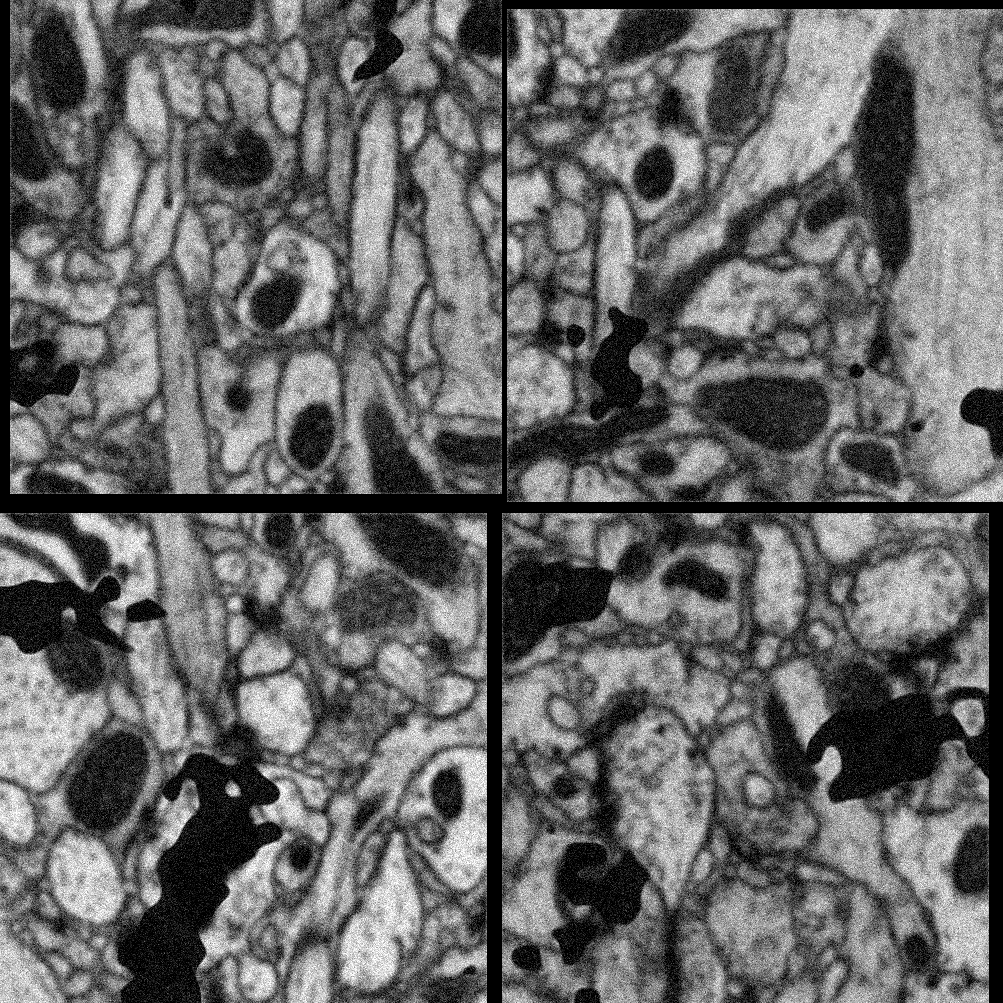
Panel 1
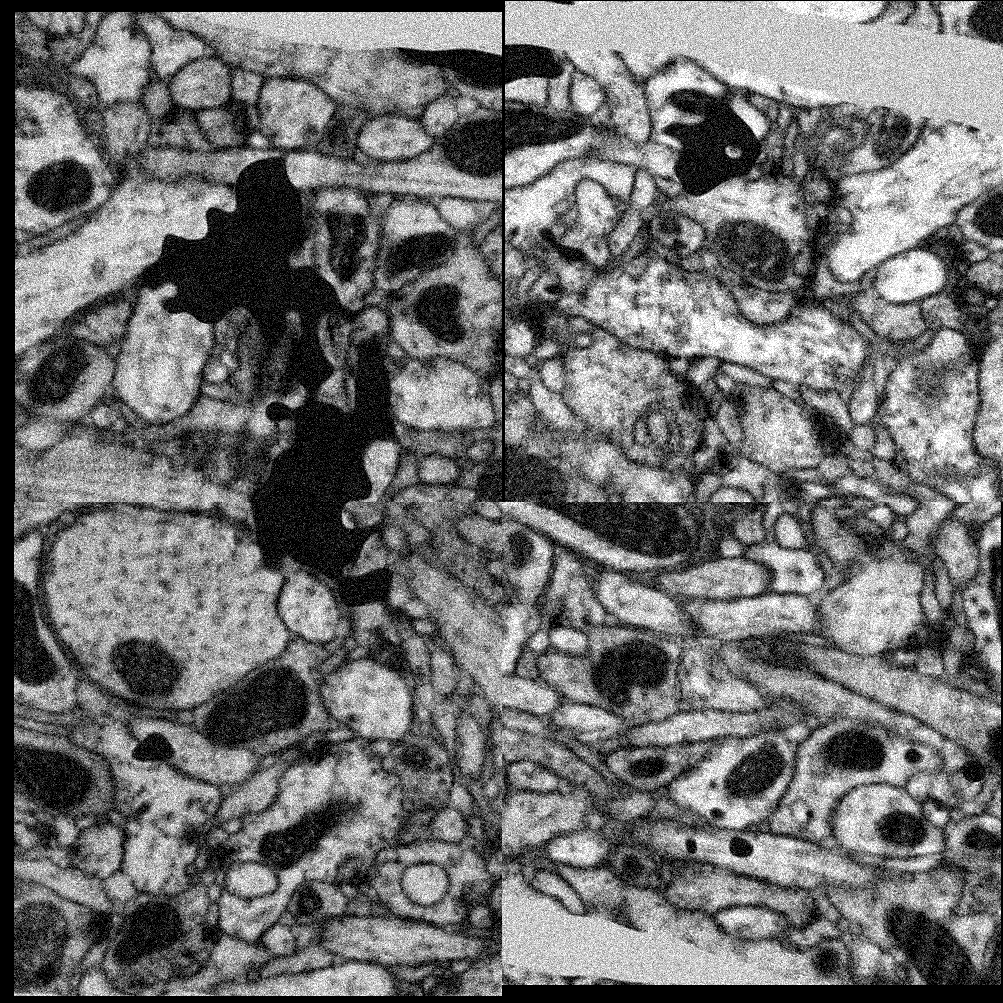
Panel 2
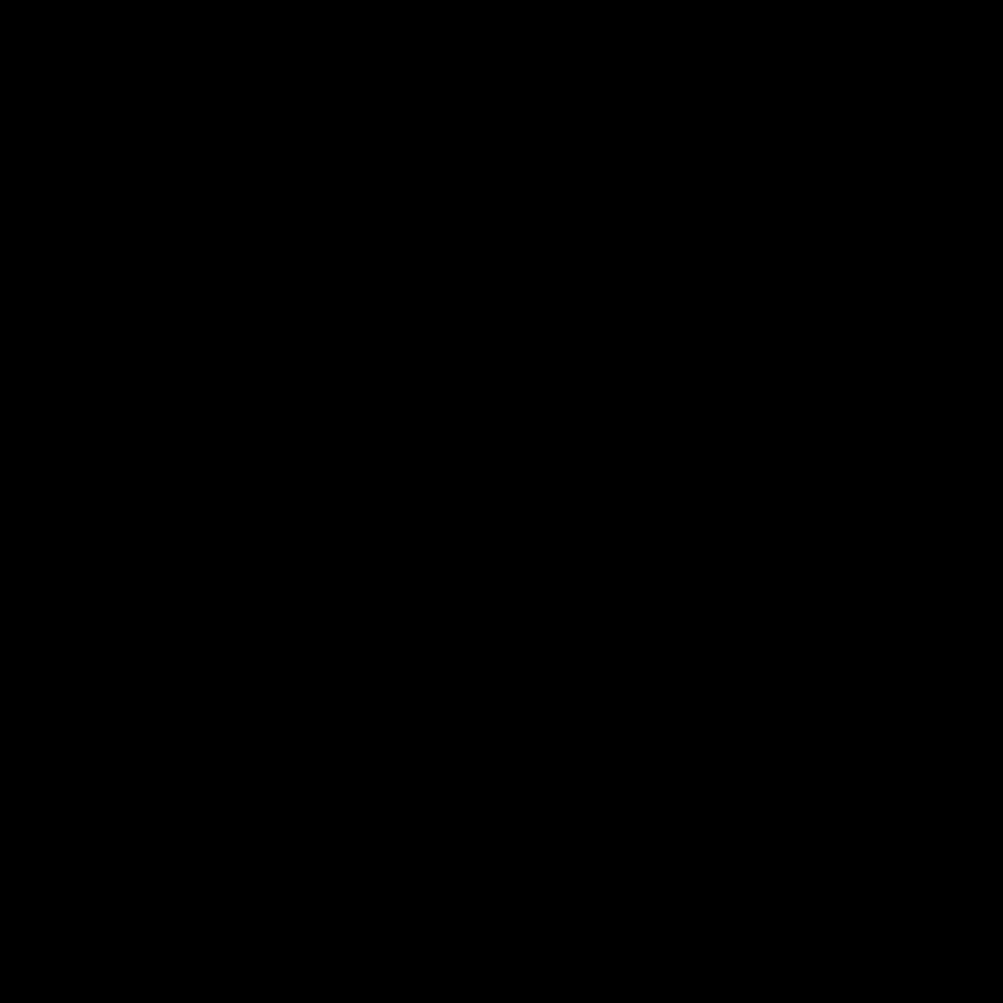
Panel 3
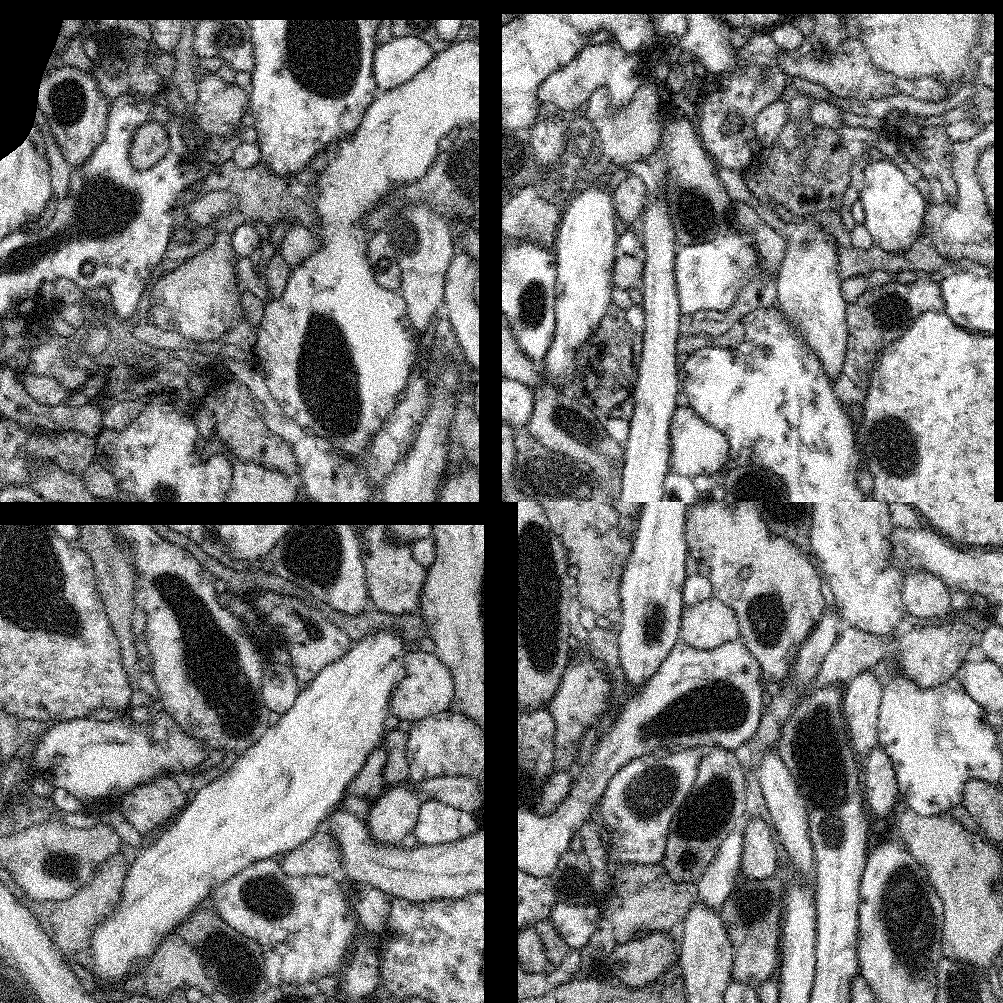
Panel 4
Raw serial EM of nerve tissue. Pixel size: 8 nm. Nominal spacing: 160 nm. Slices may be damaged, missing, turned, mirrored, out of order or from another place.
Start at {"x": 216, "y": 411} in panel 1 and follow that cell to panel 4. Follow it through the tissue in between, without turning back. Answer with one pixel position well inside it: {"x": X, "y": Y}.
{"x": 699, "y": 695}

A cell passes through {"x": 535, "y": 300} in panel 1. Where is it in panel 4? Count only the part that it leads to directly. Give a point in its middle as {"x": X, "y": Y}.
{"x": 391, "y": 816}

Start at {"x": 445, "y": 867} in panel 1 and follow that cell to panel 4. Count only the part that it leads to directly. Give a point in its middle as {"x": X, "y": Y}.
{"x": 521, "y": 279}

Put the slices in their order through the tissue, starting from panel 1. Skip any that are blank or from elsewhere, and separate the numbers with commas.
1, 2, 4

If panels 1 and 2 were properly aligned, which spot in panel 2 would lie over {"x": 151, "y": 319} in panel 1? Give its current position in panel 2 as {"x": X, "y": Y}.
{"x": 807, "y": 636}

